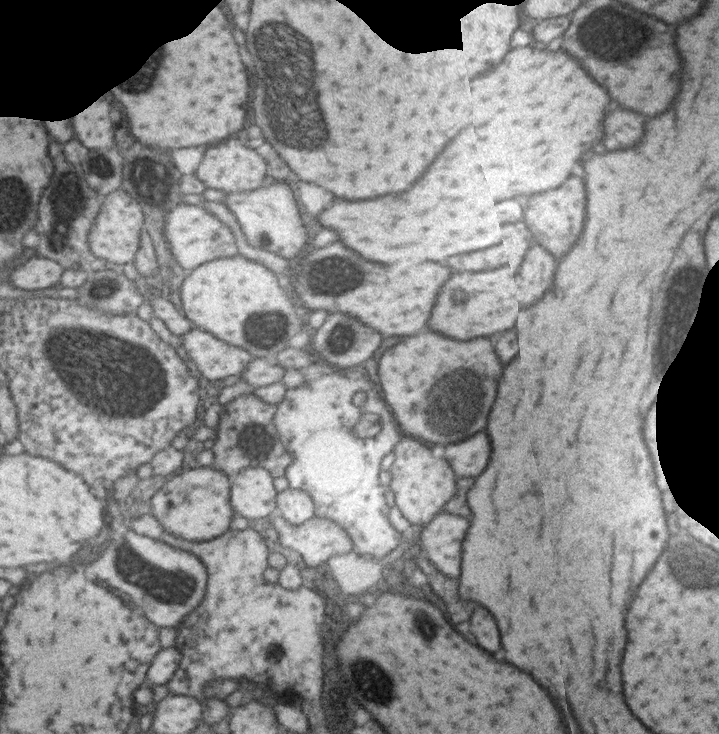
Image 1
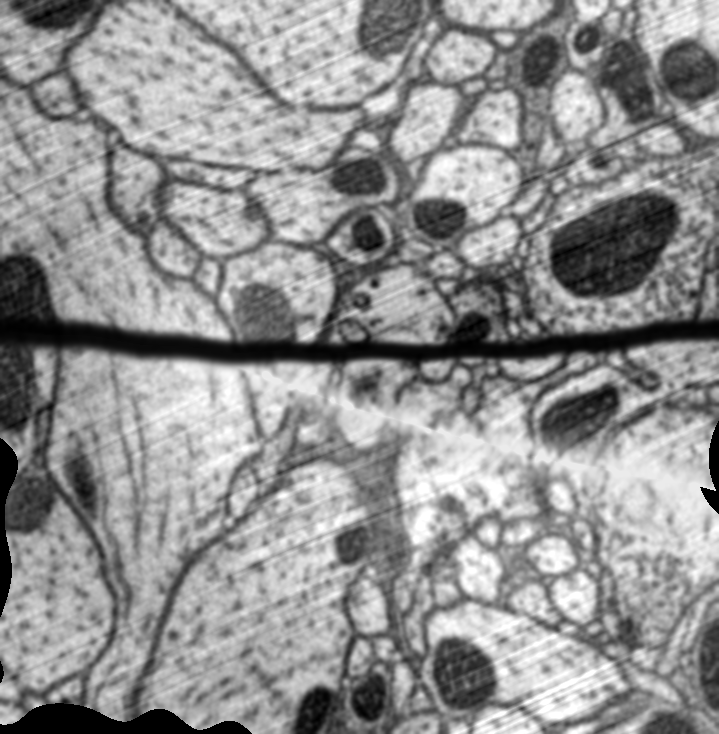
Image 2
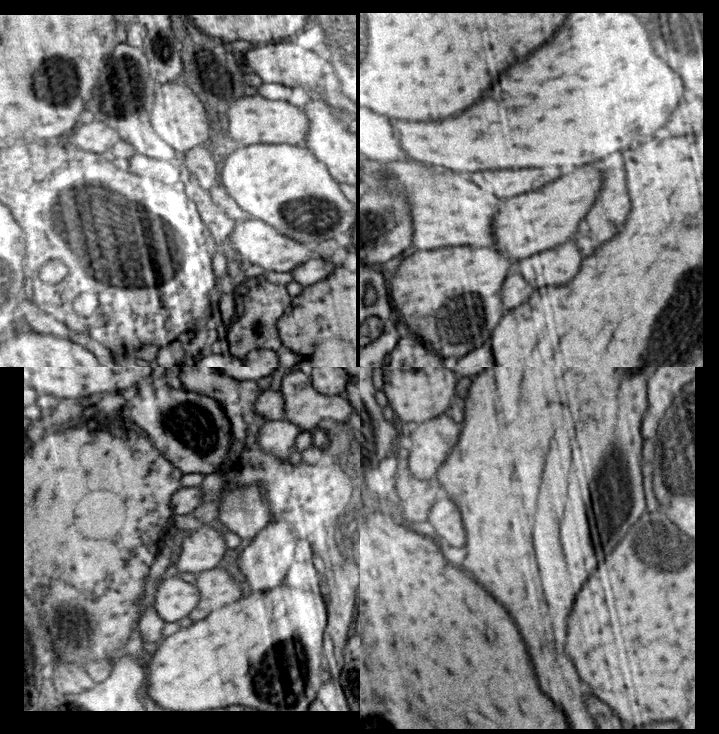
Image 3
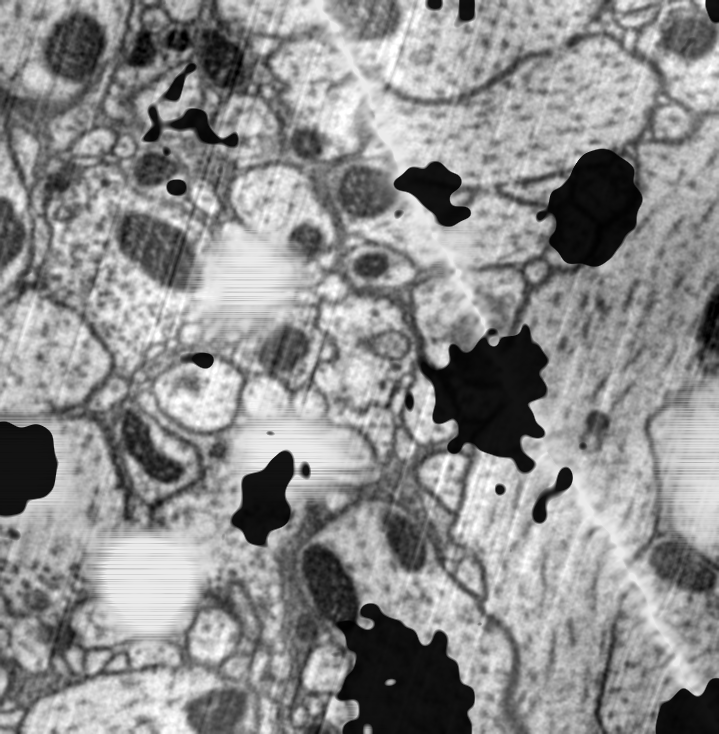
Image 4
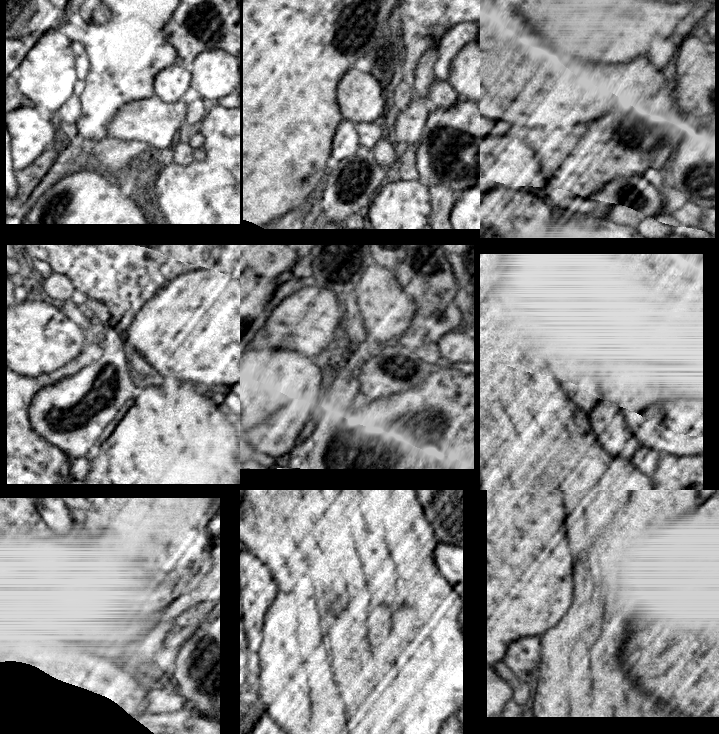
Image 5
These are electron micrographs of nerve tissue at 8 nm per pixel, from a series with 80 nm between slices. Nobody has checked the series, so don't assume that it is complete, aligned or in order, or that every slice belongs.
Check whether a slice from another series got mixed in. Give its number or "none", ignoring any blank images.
none

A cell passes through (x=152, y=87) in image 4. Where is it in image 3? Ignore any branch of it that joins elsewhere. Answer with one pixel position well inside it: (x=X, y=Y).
(x=176, y=114)

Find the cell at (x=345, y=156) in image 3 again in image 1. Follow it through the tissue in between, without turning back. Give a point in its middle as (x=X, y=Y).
(x=268, y=217)

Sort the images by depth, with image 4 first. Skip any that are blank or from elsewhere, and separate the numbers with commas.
4, 5, 1, 2, 3

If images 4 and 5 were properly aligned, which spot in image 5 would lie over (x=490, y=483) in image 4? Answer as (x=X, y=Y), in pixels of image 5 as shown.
(x=442, y=645)

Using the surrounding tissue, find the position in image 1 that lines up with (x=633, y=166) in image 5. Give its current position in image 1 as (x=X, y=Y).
(x=328, y=312)

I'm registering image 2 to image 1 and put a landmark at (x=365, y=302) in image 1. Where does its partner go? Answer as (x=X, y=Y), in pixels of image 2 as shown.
(x=345, y=206)

